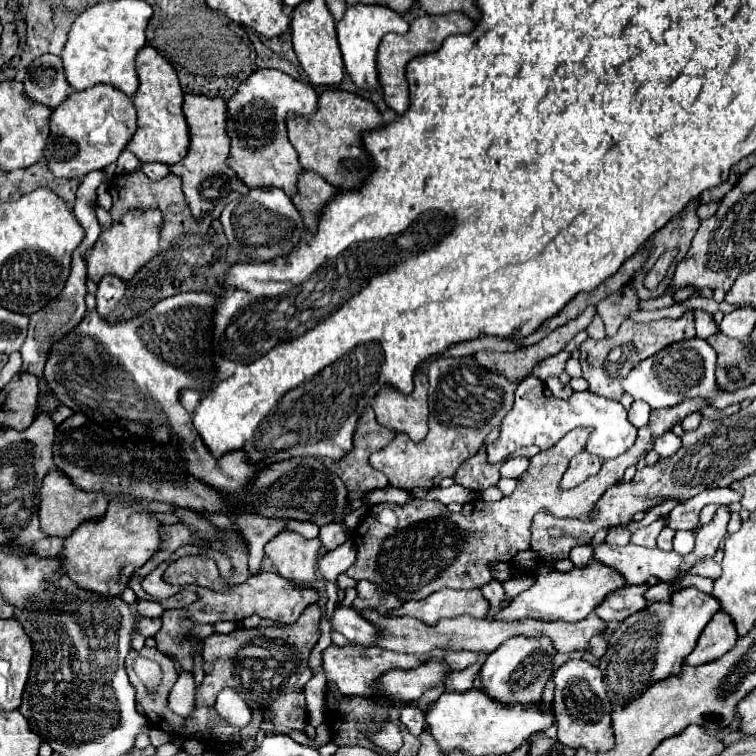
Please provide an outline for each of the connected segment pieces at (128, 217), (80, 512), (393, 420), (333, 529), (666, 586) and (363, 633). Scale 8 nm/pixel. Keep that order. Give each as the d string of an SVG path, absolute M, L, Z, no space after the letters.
M133 209L127 211L119 223L113 223L109 229L101 229L101 235L97 243L85 251L85 263L87 263L87 277L93 283L99 283L103 275L117 275L123 281L129 281L147 259L155 257L159 253L159 229L163 225L163 217L155 209Z
M51 471L45 475L41 491L39 491L41 503L39 503L39 521L41 521L41 531L49 537L67 537L71 531L75 531L81 523L85 521L95 521L101 519L107 511L107 495L103 493L85 493L81 491L67 475L61 471Z
M415 375L415 391L403 395L391 387L383 387L373 399L373 411L377 423L395 431L405 433L411 441L419 443L427 435L427 375Z
M329 523L329 525L323 525L323 527L321 527L319 539L321 539L321 543L323 543L329 551L333 551L333 549L337 549L339 545L343 545L343 543L349 539L349 535L345 533L345 529L343 529L341 523Z
M659 581L657 585L653 585L653 587L649 587L647 591L645 591L645 599L649 601L649 603L655 603L655 601L669 601L671 599L671 595L675 593L675 581Z
M339 607L339 609L335 609L335 613L331 617L331 623L333 623L333 629L337 633L345 635L349 641L355 641L357 645L371 647L379 639L377 629L371 623L367 623L367 619L363 619L351 607Z

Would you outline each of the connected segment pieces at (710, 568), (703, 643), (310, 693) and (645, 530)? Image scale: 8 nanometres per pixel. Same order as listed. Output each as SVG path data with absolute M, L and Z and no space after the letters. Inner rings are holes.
M707 559L707 563L699 563L699 567L695 567L695 571L691 571L691 573L715 579L719 575L719 571L721 571L721 565L717 565L713 559Z
M717 611L713 619L701 631L695 649L687 657L689 665L701 665L709 659L717 659L735 647L737 629L725 611Z
M321 667L319 672L313 675L307 682L304 689L306 709L309 714L308 721L310 721L309 724L313 727L317 727L327 718L327 713L325 713L326 685L327 679L324 670Z
M661 517L657 519L655 523L647 525L647 527L641 527L633 537L631 537L631 543L635 545L645 545L645 547L655 547L655 539L657 535L661 533L661 529L667 525L667 517Z

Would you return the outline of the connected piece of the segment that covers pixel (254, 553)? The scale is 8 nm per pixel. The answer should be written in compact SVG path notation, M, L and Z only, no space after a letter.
M243 515L243 519L233 519L241 527L241 535L247 539L249 547L249 573L257 575L261 571L263 547L275 533L285 529L285 519L259 519L259 515Z

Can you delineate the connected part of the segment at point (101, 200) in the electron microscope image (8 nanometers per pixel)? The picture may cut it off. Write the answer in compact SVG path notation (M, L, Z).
M105 183L101 184L97 189L97 202L98 205L110 212L112 207L112 197L109 193L108 185Z

